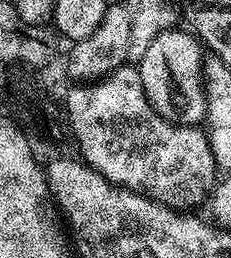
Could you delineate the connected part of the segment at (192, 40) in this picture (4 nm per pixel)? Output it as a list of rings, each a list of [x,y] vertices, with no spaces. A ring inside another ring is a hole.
[[[175,27],[156,35],[136,68],[140,71],[140,83],[144,83],[144,95],[148,95],[148,103],[152,103],[161,117],[176,125],[201,126],[207,114],[202,57],[204,49],[193,32],[183,29]]]

